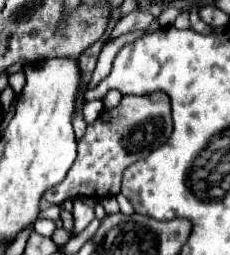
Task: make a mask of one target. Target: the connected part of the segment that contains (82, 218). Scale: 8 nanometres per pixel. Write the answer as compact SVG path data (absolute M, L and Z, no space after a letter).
M75 201L73 203L73 217L75 217L75 225L71 229L71 235L79 235L89 225L89 221L95 217L95 213L93 213L93 207L87 207L81 201Z

